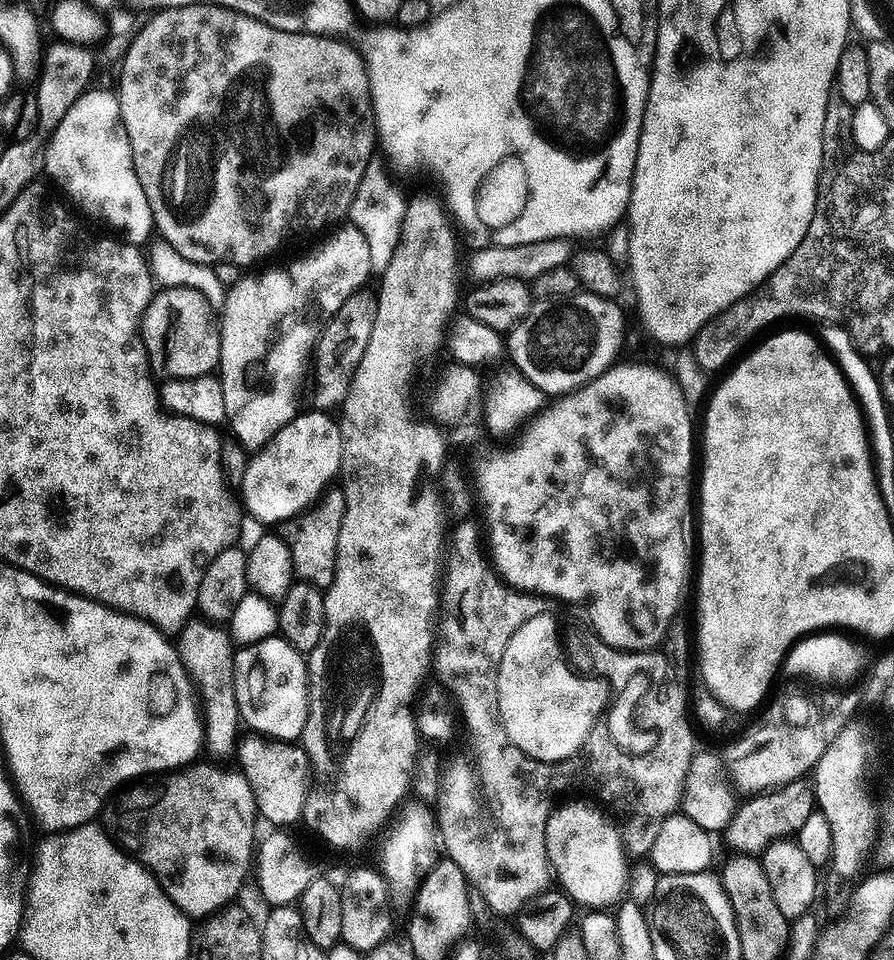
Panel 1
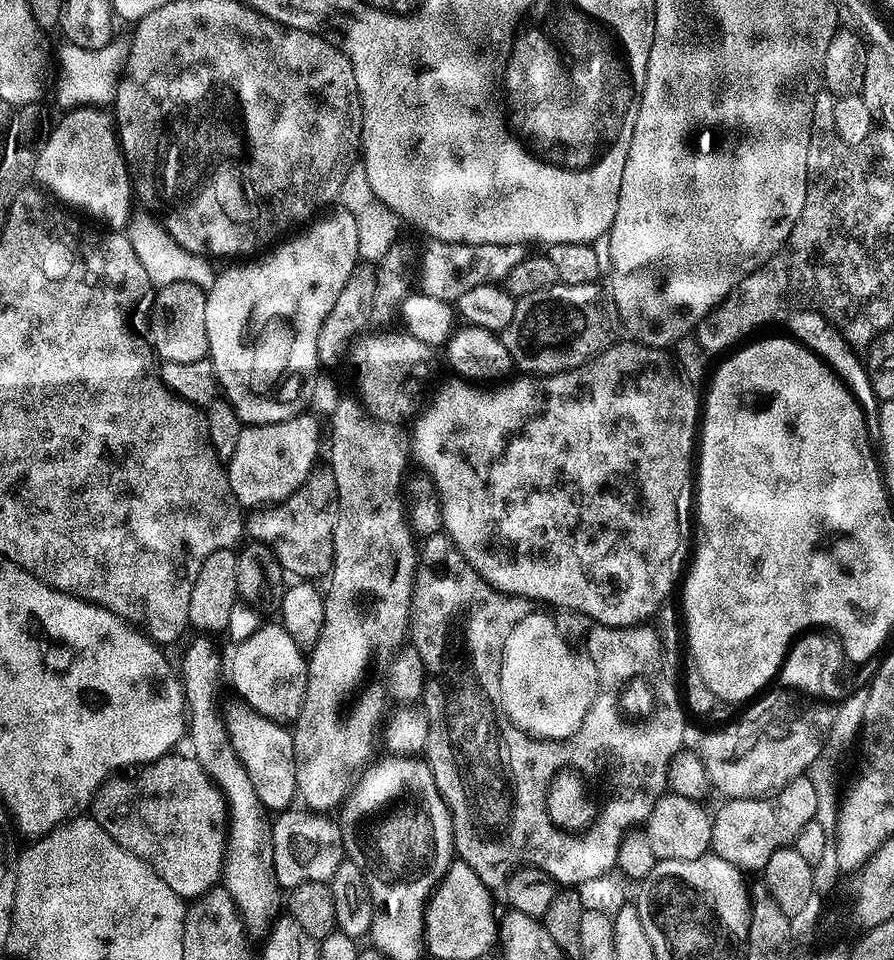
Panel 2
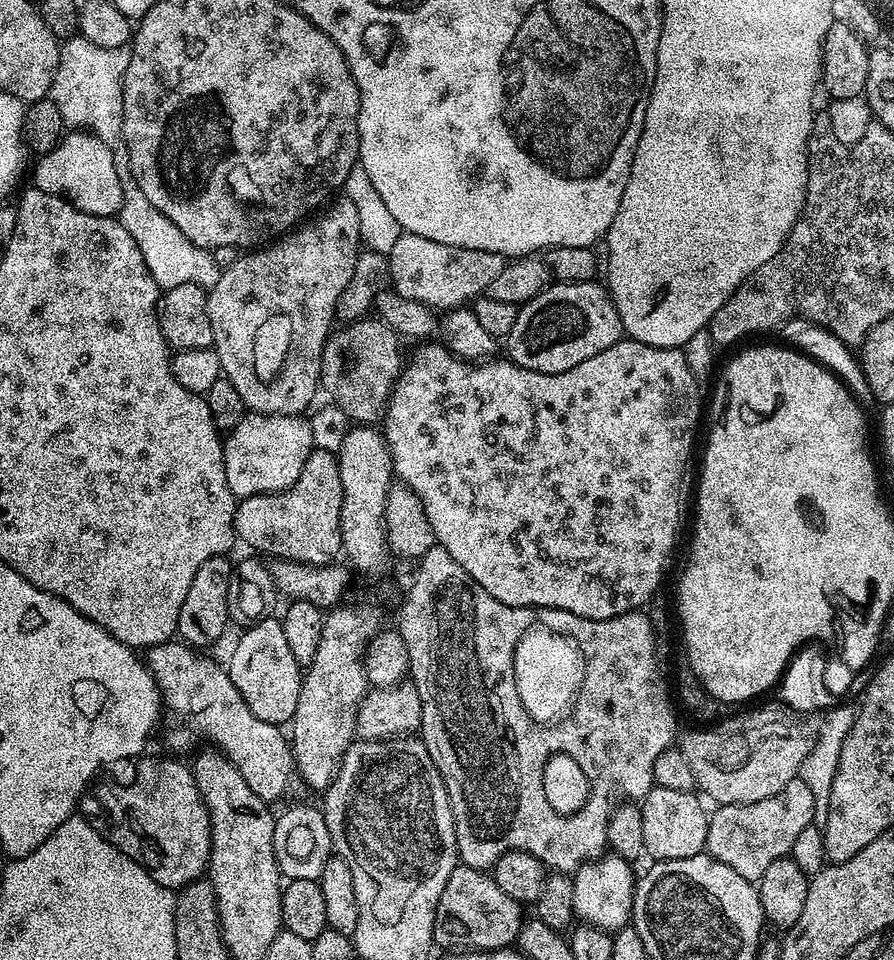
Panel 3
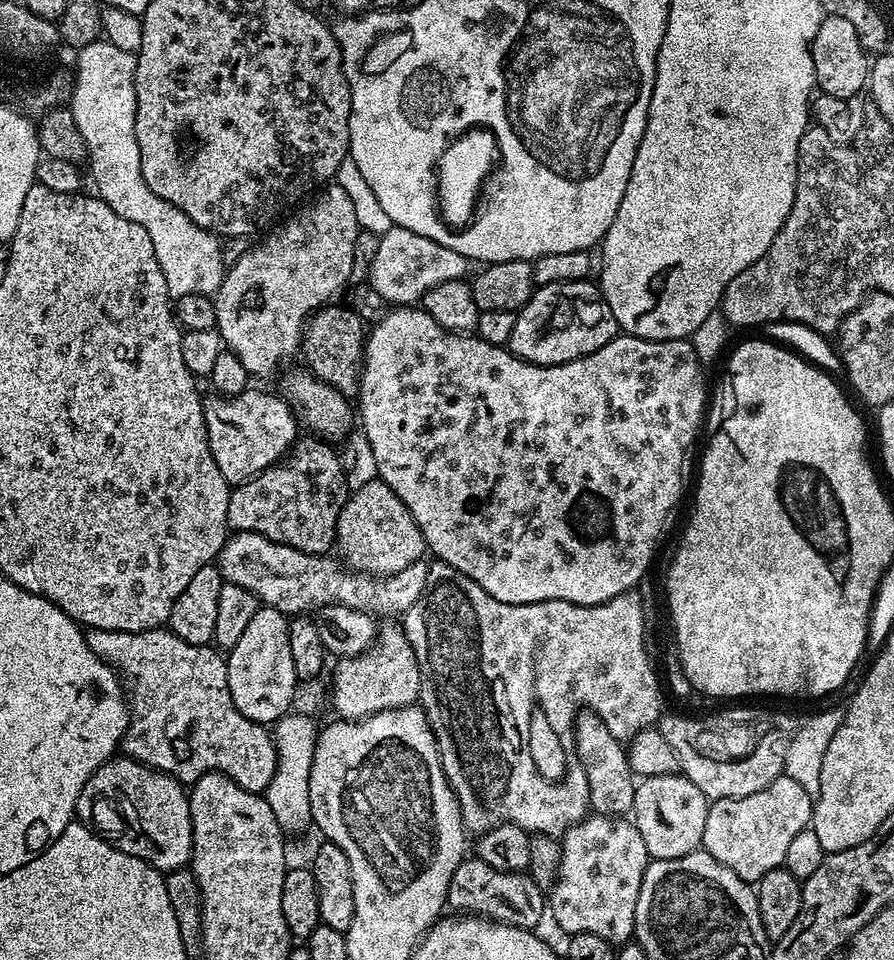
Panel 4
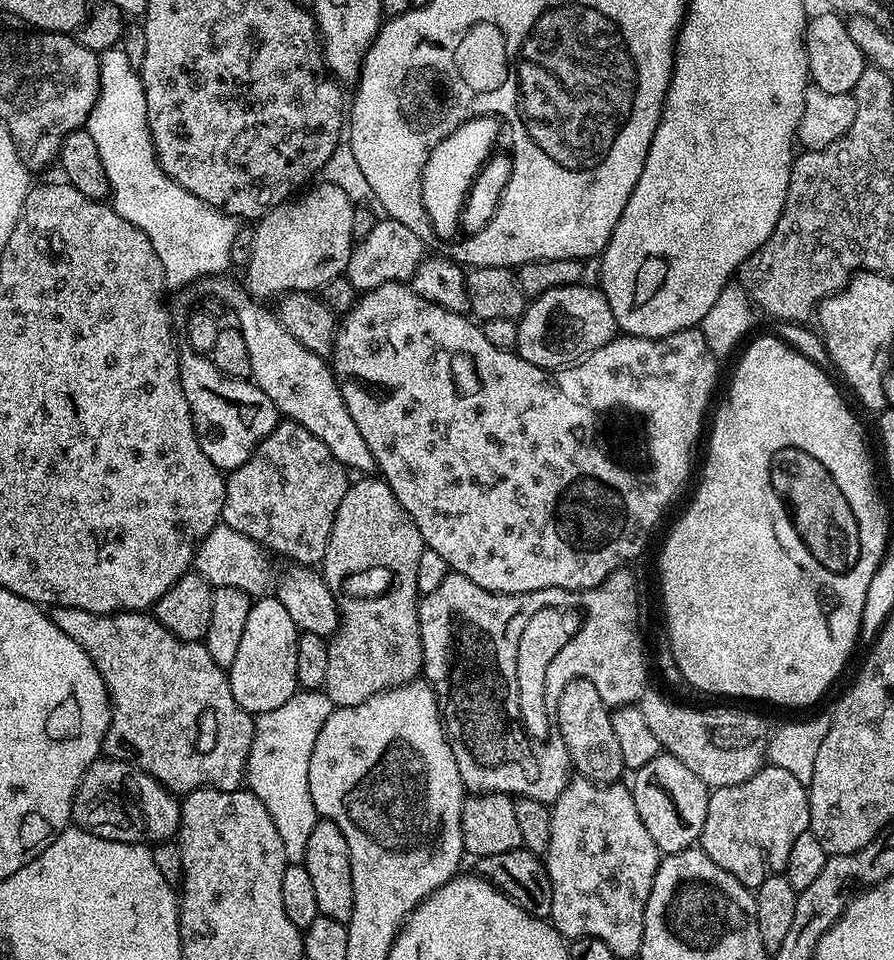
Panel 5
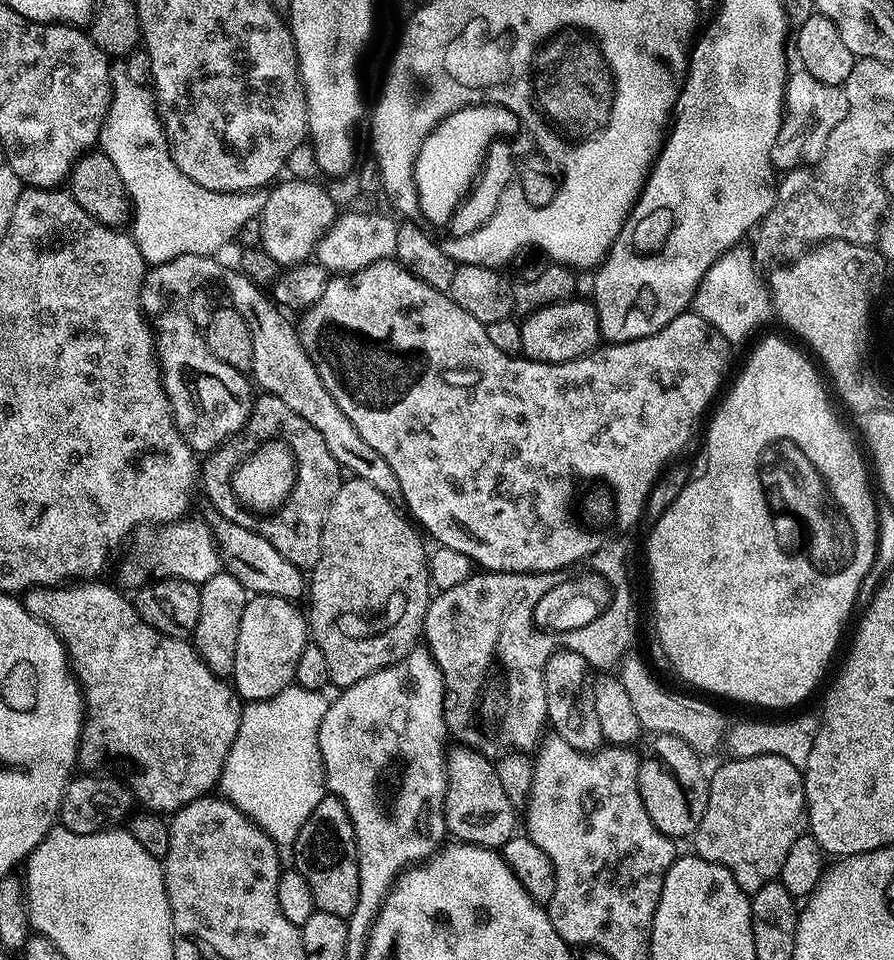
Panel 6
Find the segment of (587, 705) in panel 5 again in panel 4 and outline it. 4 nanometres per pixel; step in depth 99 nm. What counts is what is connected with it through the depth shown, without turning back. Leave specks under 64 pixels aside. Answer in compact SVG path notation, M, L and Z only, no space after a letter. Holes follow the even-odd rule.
M582 710L576 717L574 727L574 737L576 736L576 752L574 748L574 756L580 759L580 764L584 767L584 776L588 779L586 791L589 794L590 808L593 813L601 816L610 816L613 818L623 817L625 814L631 813L634 806L634 794L636 793L637 777L634 775L625 745L617 740L614 734L610 734L610 730L606 730L606 722L601 718L599 712L591 710Z

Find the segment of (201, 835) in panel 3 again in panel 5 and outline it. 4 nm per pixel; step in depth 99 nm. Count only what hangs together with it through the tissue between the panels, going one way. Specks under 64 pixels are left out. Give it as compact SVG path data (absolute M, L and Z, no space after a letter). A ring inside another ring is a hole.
M97 758L88 767L72 803L75 827L107 840L155 846L171 841L180 831L180 800L150 774L125 760Z

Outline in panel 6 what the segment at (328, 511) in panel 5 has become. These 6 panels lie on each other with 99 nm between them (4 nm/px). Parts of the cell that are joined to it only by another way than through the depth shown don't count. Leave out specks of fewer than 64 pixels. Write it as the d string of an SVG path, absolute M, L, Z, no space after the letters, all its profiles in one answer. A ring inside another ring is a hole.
M267 394L255 397L252 417L244 425L242 438L233 438L215 452L209 452L203 457L202 488L212 496L218 495L220 488L227 489L230 484L229 477L236 471L241 461L253 451L254 446L267 445L264 443L271 436L277 436L277 441L287 445L295 460L295 484L284 503L271 514L261 515L259 517L261 520L258 522L251 511L241 510L228 496L229 501L224 496L218 497L214 508L238 526L255 528L259 536L266 538L266 542L270 542L270 546L274 546L274 550L282 554L282 558L294 562L294 566L302 570L310 570L322 554L322 530L326 522L326 514L330 510L330 502L334 502L334 494L338 494L342 483L342 469L334 454L330 454L330 446L326 446L322 434L318 434L318 430L314 430L314 426L310 426L306 418L294 414L294 410L290 410L290 406L282 402L282 398Z

